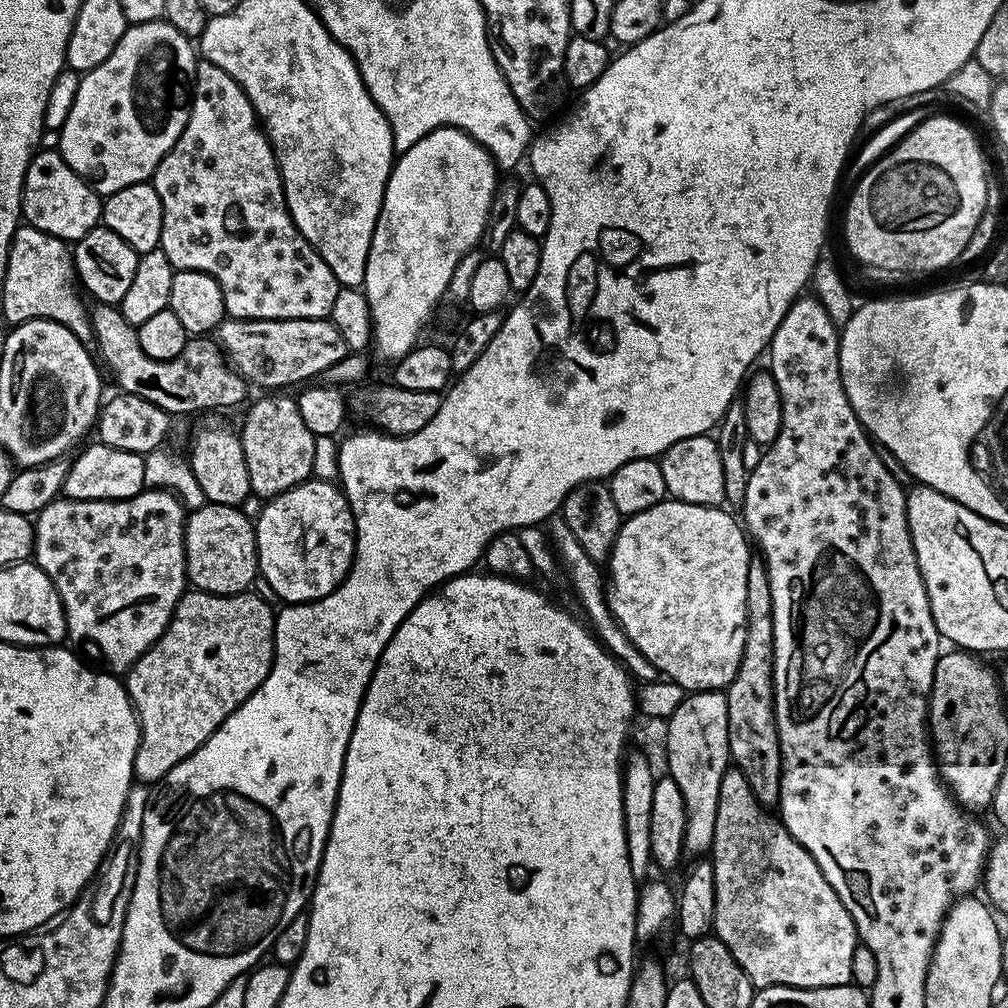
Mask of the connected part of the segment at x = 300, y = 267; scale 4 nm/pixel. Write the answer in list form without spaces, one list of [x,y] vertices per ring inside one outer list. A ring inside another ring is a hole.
[[[201,59],[196,65],[196,79],[192,90],[192,102],[188,109],[188,121],[174,146],[162,158],[162,162],[152,175],[151,186],[158,194],[162,202],[162,234],[160,235],[160,246],[166,254],[166,258],[172,263],[176,270],[198,270],[210,274],[222,286],[222,298],[224,299],[224,311],[234,320],[322,320],[331,313],[334,306],[334,298],[341,290],[341,284],[334,278],[330,266],[322,262],[322,258],[306,242],[306,238],[294,226],[291,214],[288,213],[284,187],[280,177],[280,168],[276,165],[276,155],[272,153],[272,147],[268,137],[264,135],[264,129],[260,127],[260,121],[256,119],[256,111],[246,98],[242,86],[226,74],[214,62]]]

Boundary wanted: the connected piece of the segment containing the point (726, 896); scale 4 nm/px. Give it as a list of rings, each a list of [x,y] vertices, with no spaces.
[[[734,766],[729,767],[726,774],[722,774],[722,786],[718,790],[718,818],[714,818],[714,838],[710,849],[710,859],[714,870],[714,890],[716,891],[714,935],[722,942],[726,942],[730,954],[734,954],[734,962],[738,962],[742,970],[746,970],[753,989],[773,988],[776,984],[785,984],[787,988],[829,988],[852,983],[850,965],[858,943],[856,923],[853,922],[846,906],[842,906],[838,894],[834,894],[830,882],[826,882],[818,862],[814,862],[810,853],[789,834],[780,819],[757,802],[750,790],[750,782],[746,782],[746,778]]]

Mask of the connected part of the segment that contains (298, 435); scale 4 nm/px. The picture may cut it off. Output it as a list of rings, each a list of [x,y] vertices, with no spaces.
[[[264,394],[261,400],[252,404],[248,417],[244,420],[244,432],[239,433],[240,441],[246,454],[246,470],[250,474],[252,496],[271,498],[281,496],[286,490],[298,486],[313,475],[312,467],[316,464],[317,437],[310,430],[306,430],[306,422],[302,422],[302,414],[298,410],[295,399],[288,394]]]

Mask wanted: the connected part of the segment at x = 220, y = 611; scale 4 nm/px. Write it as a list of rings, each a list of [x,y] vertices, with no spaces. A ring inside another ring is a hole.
[[[249,590],[233,596],[219,596],[209,592],[185,591],[184,597],[178,602],[178,606],[170,618],[168,629],[160,635],[158,642],[154,642],[154,646],[150,646],[150,650],[146,650],[146,654],[142,654],[142,658],[138,658],[138,662],[134,662],[132,669],[126,673],[128,696],[132,700],[133,708],[136,709],[136,717],[140,719],[140,745],[134,754],[134,776],[137,781],[148,786],[155,785],[170,769],[178,766],[178,762],[182,762],[187,756],[194,754],[194,750],[201,748],[212,737],[214,730],[218,730],[220,723],[239,704],[246,702],[246,698],[250,698],[254,694],[254,690],[258,690],[262,686],[266,674],[272,668],[272,653],[276,642],[276,612],[262,597],[255,596],[254,593],[255,591]]]

